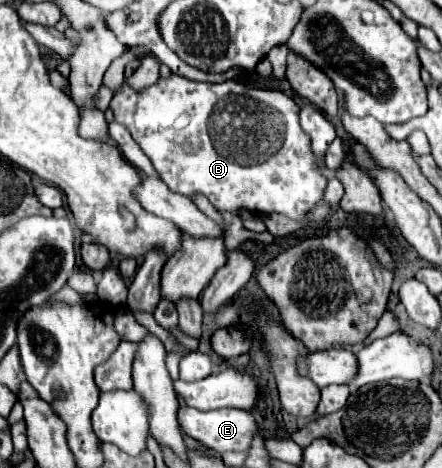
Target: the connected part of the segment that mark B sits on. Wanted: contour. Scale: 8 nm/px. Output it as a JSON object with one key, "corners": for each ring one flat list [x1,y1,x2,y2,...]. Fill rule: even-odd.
{"corners":[[172,75,168,79,160,79,156,81,152,87,144,89,142,93,134,93,134,89,130,89,128,85,122,87,122,91,118,95,114,95,112,99,112,111,114,111,114,119,118,123,122,123,132,139,140,145,140,149,148,155,148,159,152,161,152,165,156,167,156,171,160,173,162,181,176,193,192,197,194,193,202,193,208,197,208,201,218,209,218,211,230,211,230,213,238,213,240,209,246,209,250,213,284,213,292,219,302,219,308,211,312,211,312,221,320,223,328,217,330,207,326,203,322,203,322,195,324,195,324,187,326,187,326,179,322,179,322,175,318,175,318,169,314,167,314,155,310,151,310,141,306,137,306,133,302,131,300,123,298,123,298,111,300,107,284,93,280,91,268,91,268,89,256,89,256,87,248,87,240,81,224,81,224,83,200,83,200,81,192,81,180,75]]}

